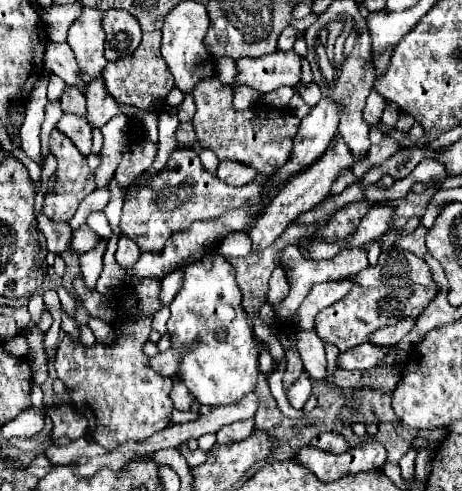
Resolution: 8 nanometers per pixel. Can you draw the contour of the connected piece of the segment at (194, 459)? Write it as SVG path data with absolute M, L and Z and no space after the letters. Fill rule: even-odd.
M181 445L181 447L179 447L179 451L181 451L181 455L187 459L187 463L189 463L191 467L197 467L197 465L205 463L205 459L207 459L207 455L209 455L209 453L205 453L205 451L201 451L201 449L197 449L197 451L189 453L189 451L185 449L185 445Z

